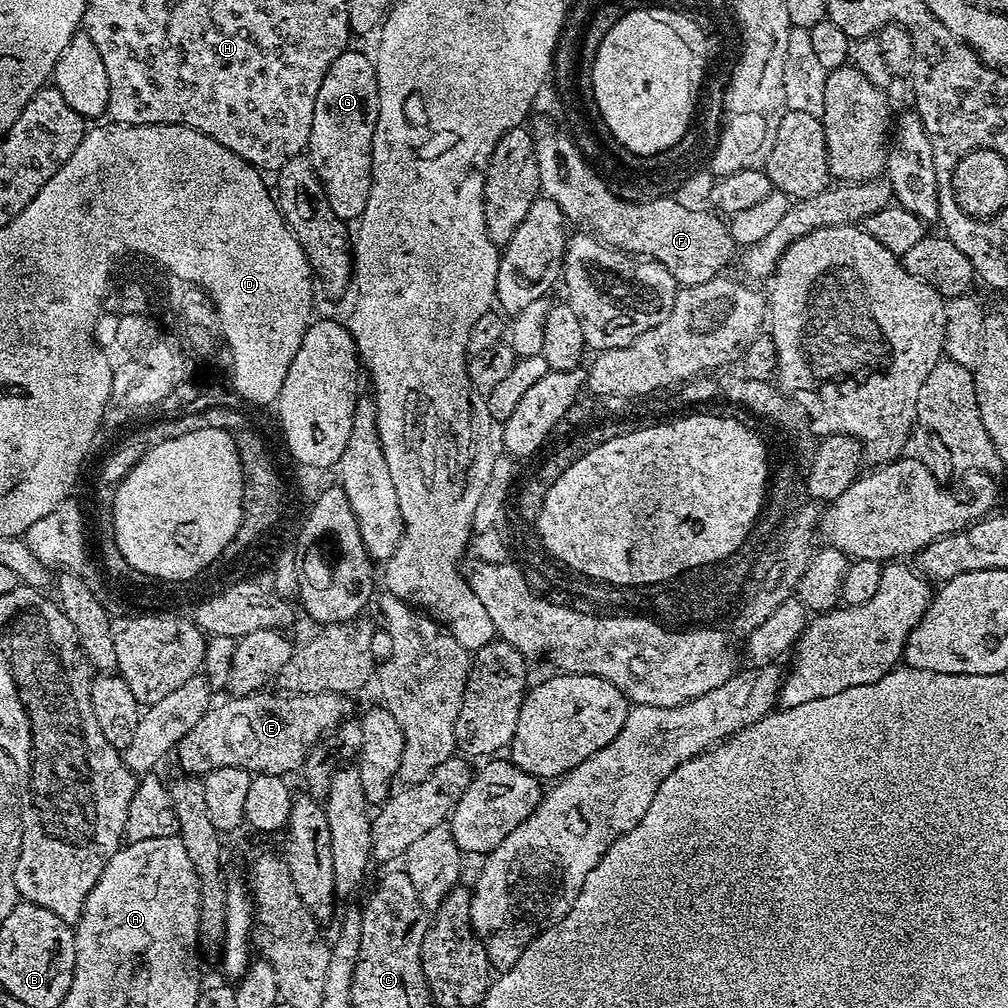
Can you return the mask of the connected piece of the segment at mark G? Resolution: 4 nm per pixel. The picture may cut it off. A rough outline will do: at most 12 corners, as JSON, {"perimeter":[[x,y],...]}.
{"perimeter":[[345,50],[306,155],[330,210],[359,221],[378,126],[373,57]]}

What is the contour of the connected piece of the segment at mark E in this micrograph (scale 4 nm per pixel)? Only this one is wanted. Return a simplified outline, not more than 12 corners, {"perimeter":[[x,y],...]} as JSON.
{"perimeter":[[347,695],[228,698],[174,749],[181,773],[287,777]]}

